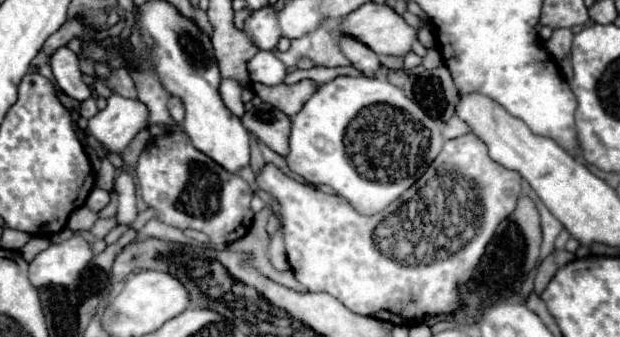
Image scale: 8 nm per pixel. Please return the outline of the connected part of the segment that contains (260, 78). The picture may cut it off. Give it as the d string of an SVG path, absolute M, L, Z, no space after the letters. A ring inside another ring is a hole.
M258 51L250 61L248 61L248 71L254 83L262 85L280 85L286 77L286 67L284 63L270 51Z

